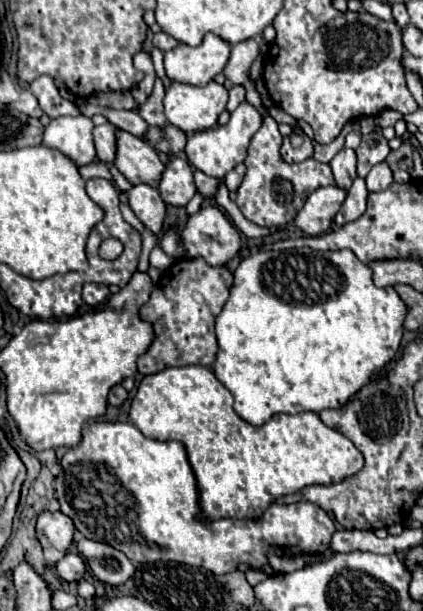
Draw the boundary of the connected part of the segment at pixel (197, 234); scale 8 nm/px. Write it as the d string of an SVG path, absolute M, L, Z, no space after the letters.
M207 206L193 214L181 234L187 258L203 256L213 266L227 264L241 248L237 228L217 206Z

